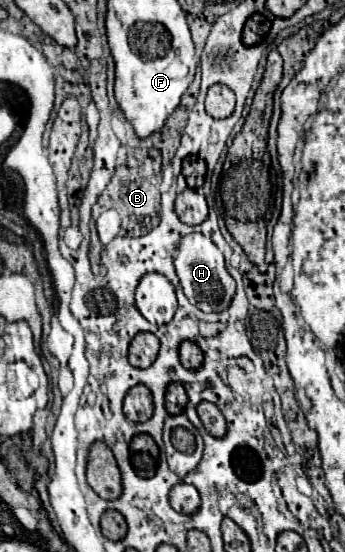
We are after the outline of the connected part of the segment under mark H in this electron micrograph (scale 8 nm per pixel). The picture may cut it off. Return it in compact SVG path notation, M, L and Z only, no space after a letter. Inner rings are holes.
M200 232L184 236L178 244L178 256L174 258L174 266L176 266L176 274L180 278L182 290L184 290L186 298L190 300L190 304L198 306L206 314L210 314L214 310L222 312L230 306L230 302L234 298L236 282L230 276L230 272L226 270L222 252L210 238L206 238Z

